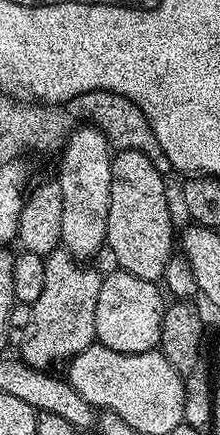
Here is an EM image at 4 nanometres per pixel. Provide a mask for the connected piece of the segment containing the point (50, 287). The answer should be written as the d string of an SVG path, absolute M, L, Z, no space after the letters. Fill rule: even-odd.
M64 247L55 249L45 257L43 294L33 306L33 327L20 345L20 359L33 368L48 369L48 364L68 362L87 350L97 339L95 306L99 302L102 273L84 268L78 257L66 252Z

